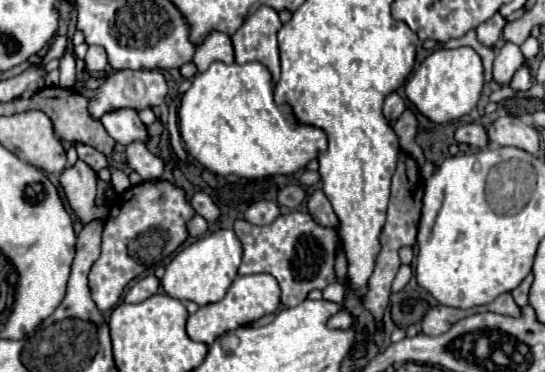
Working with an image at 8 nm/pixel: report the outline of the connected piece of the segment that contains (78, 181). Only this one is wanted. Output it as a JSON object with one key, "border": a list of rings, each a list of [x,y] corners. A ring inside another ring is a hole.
{"border":[[[79,160],[75,166],[69,166],[59,176],[61,186],[65,190],[67,202],[81,224],[89,224],[93,220],[105,220],[109,214],[109,206],[97,206],[97,176],[95,172]]]}

